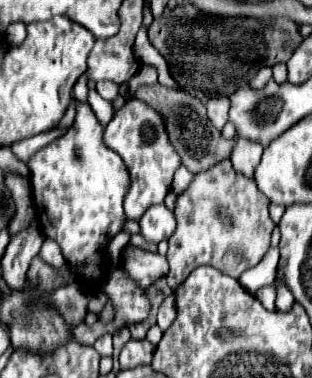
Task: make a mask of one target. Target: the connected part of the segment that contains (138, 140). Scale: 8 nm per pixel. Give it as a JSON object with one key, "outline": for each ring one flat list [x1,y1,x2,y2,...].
{"outline":[[129,98,127,104,119,112,115,112,111,122,105,126,103,142,123,158,129,170,131,186,127,190,123,206,127,218,139,220,147,210,147,206,161,204,165,200,165,196,171,192,173,176,181,166,179,154,175,154,171,140,167,140,167,128,163,116,159,116,159,110,155,110,153,106,147,106,147,102]]}

